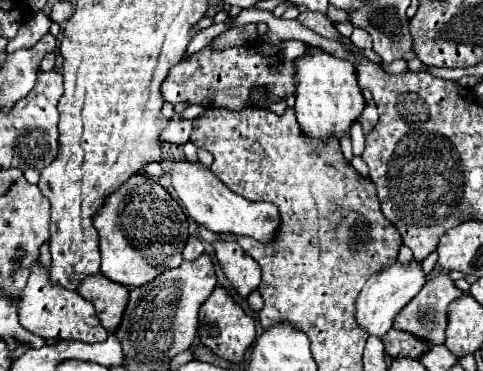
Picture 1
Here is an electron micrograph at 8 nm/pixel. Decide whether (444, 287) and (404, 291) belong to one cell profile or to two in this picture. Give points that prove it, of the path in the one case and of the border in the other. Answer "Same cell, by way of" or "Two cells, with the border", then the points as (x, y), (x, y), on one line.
Two cells, with the border (393, 329), (394, 320), (398, 317), (398, 314), (401, 314), (401, 311), (420, 293), (420, 290), (422, 290), (424, 284), (428, 280)

